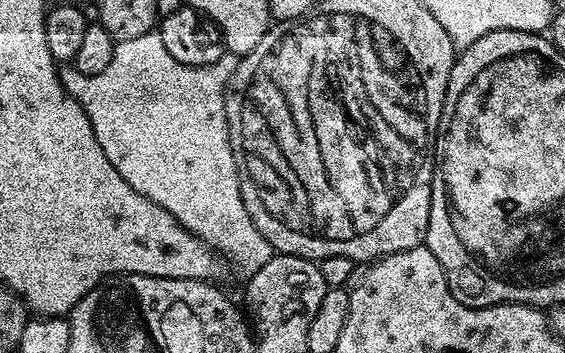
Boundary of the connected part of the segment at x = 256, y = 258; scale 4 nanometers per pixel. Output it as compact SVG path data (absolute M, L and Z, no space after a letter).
M153 29L142 33L142 37L119 40L110 65L106 65L102 73L78 73L72 65L61 66L59 72L68 95L74 97L86 117L90 117L94 137L98 137L102 153L110 157L110 165L114 165L142 197L150 197L150 201L162 205L162 209L170 212L184 228L209 243L213 251L227 262L229 259L241 271L241 276L247 277L262 269L274 252L270 241L258 233L250 213L246 213L238 169L228 140L224 90L240 61L241 56L226 53L210 65L182 65L182 61L174 61L174 57L166 53L159 30Z

